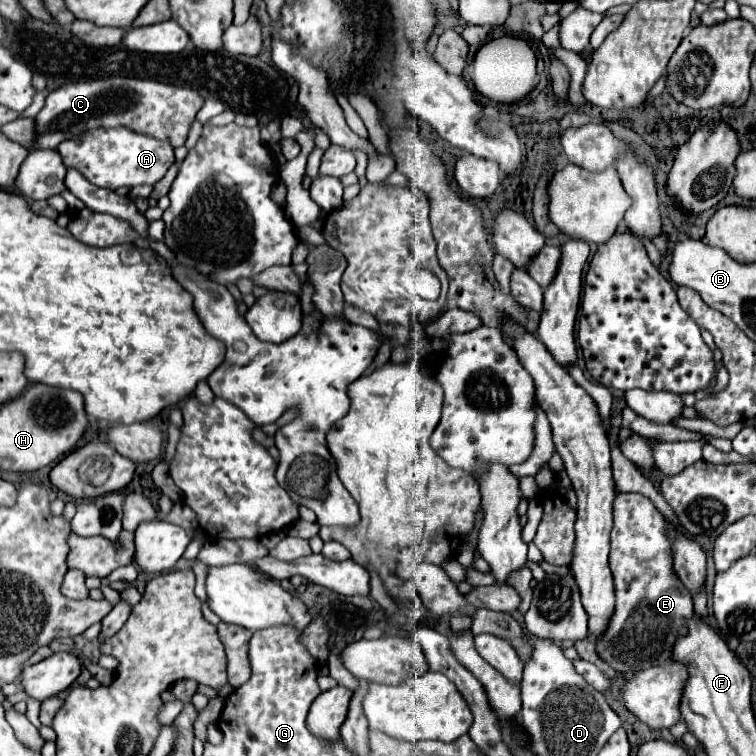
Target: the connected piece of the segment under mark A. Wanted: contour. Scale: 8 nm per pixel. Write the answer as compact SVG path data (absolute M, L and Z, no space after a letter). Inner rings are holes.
M125 127L117 129L95 129L85 131L79 137L67 139L57 147L65 167L77 169L85 179L97 187L119 189L119 187L135 187L135 185L155 185L167 169L175 163L173 147L167 141L151 139L147 135L135 135Z

